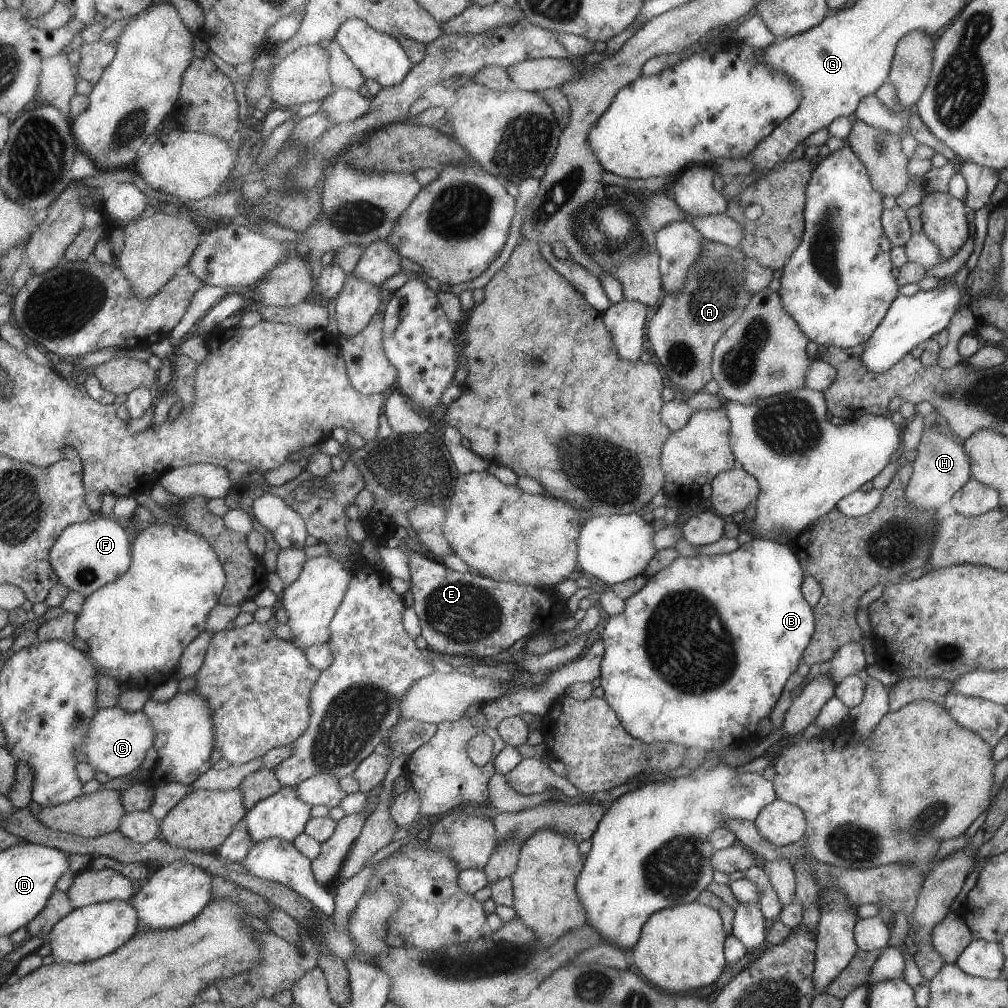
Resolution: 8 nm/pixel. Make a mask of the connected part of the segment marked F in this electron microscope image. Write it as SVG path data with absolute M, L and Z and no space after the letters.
M98 516L84 523L69 525L53 546L50 558L61 582L87 598L129 572L133 564L133 544L123 526L111 518Z

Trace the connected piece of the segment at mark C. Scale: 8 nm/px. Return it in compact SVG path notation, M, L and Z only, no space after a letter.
M117 706L100 710L93 717L83 752L97 771L107 774L109 779L114 779L139 770L155 742L156 730L144 710L129 712Z

